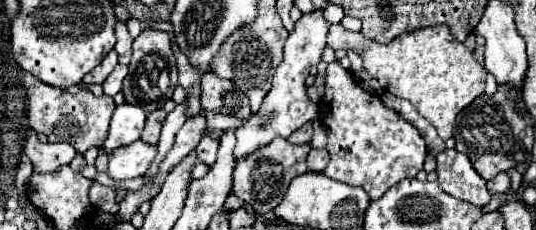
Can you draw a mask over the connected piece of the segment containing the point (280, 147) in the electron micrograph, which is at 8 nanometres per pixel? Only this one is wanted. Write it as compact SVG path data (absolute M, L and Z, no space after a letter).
M275 137L269 145L257 149L257 153L251 153L249 157L241 157L235 165L233 173L233 195L243 199L253 207L255 213L267 213L279 205L283 199L289 183L293 177L307 171L305 157L311 151L311 145L293 145L283 137Z

